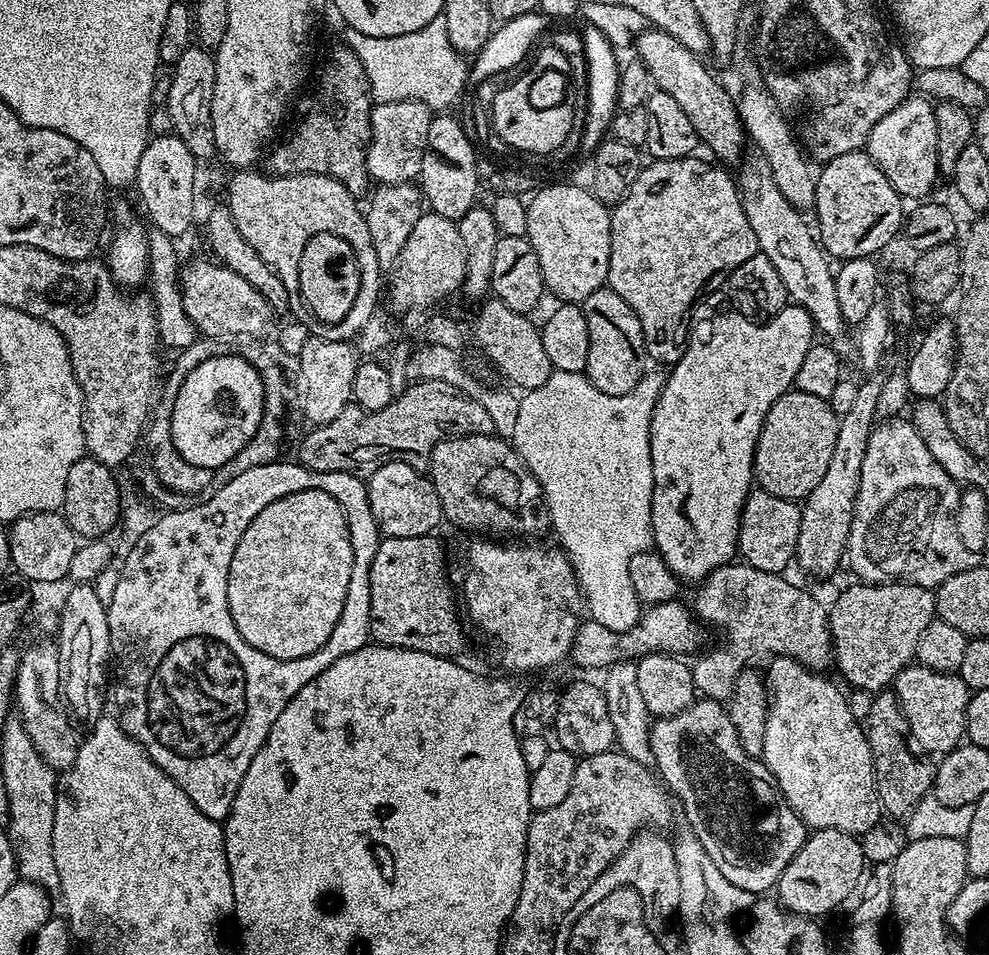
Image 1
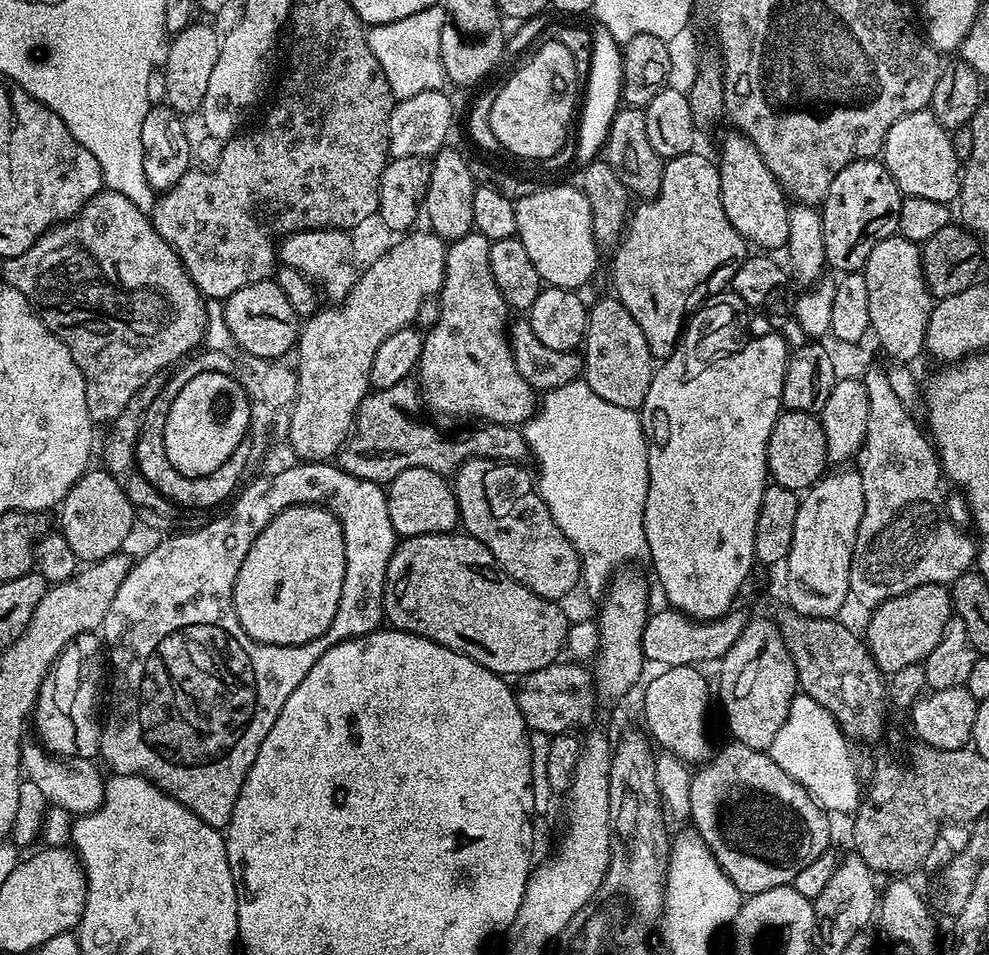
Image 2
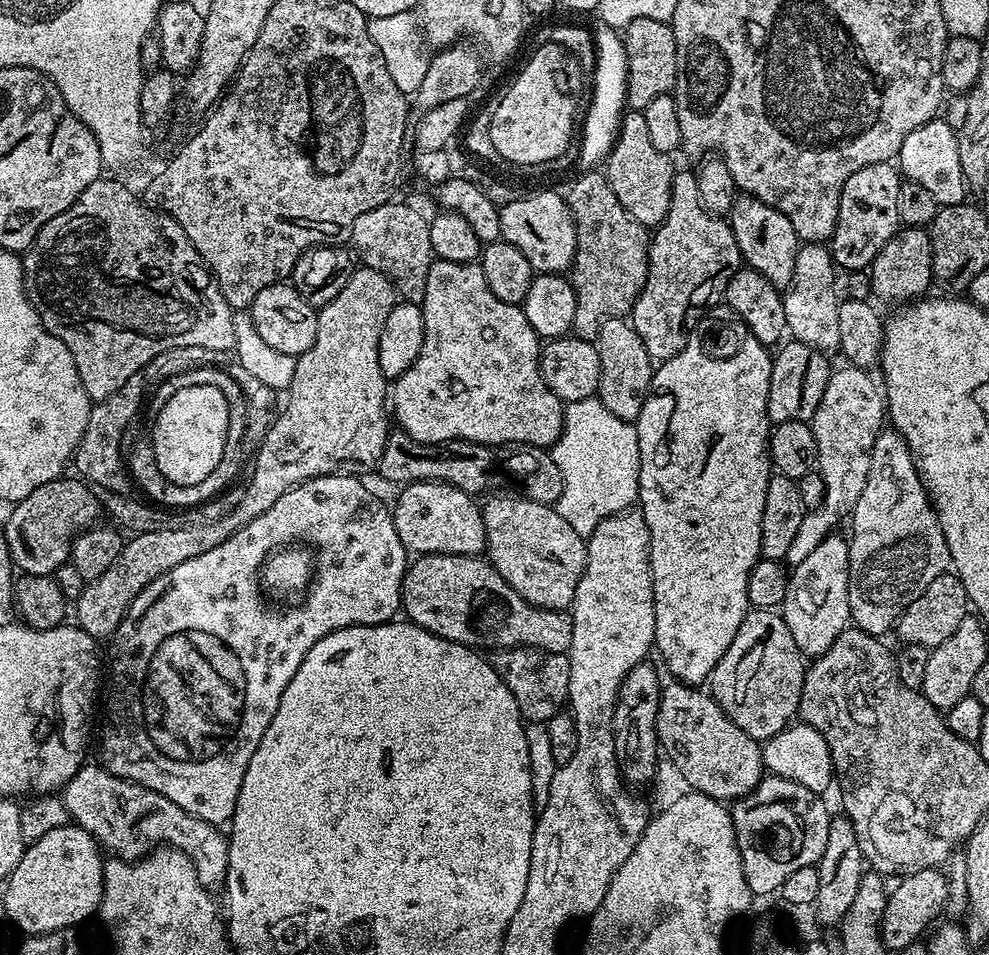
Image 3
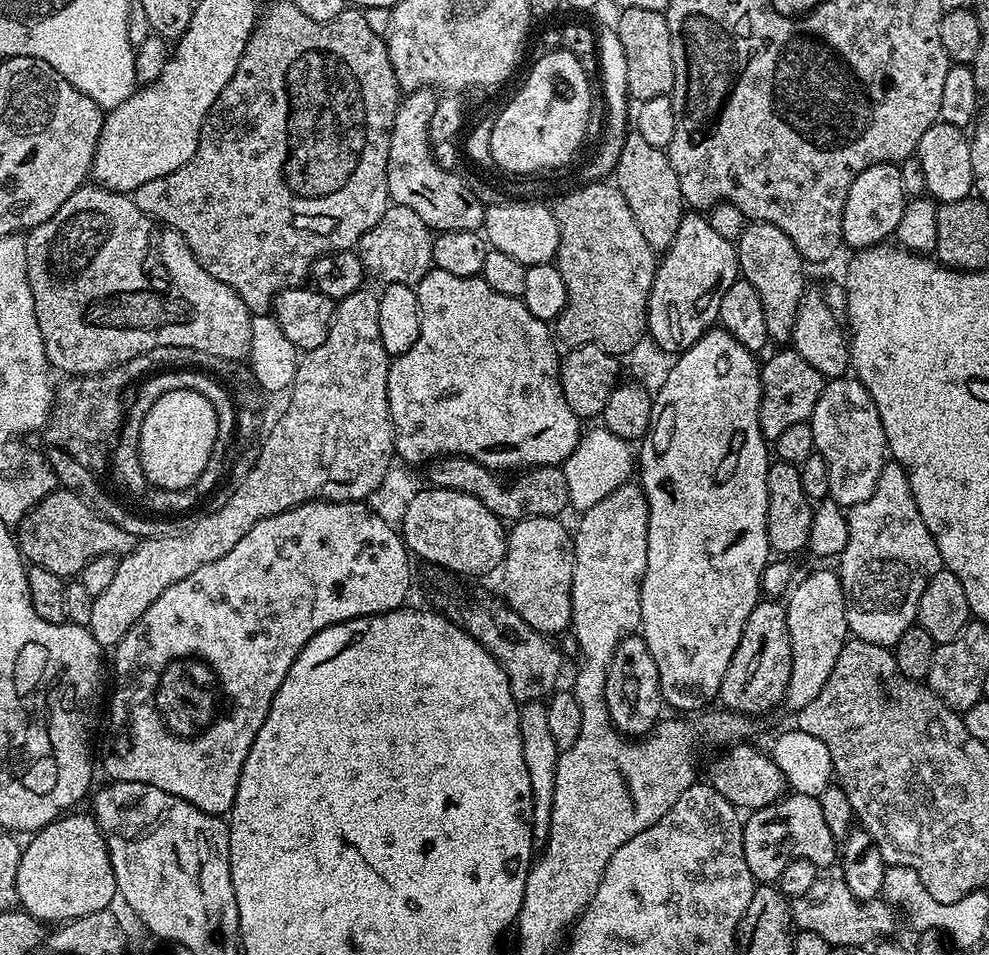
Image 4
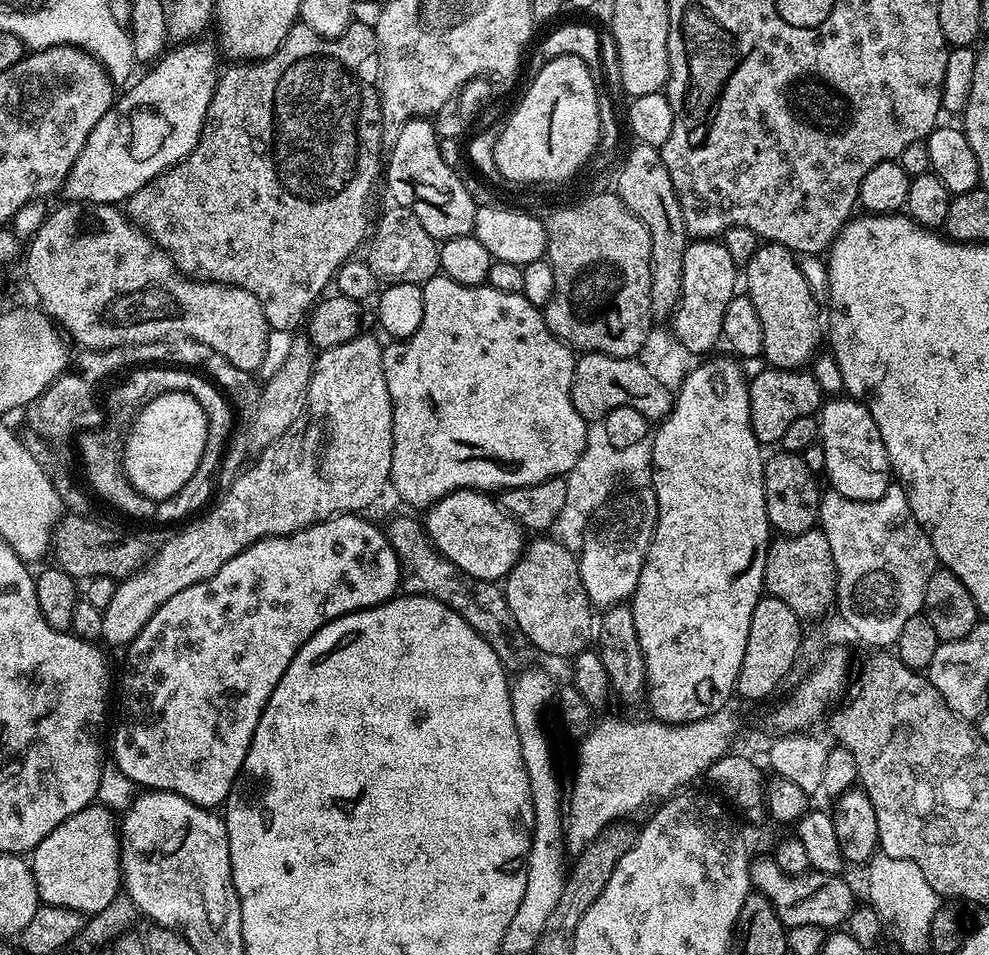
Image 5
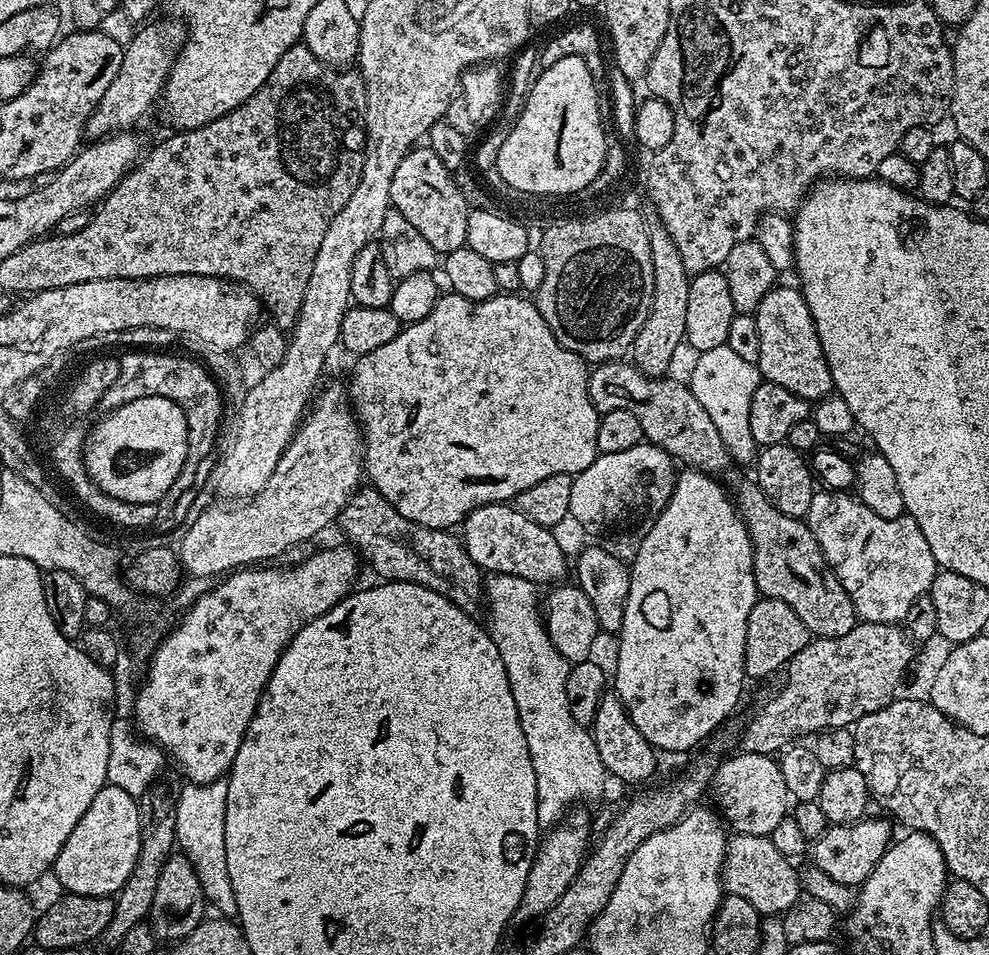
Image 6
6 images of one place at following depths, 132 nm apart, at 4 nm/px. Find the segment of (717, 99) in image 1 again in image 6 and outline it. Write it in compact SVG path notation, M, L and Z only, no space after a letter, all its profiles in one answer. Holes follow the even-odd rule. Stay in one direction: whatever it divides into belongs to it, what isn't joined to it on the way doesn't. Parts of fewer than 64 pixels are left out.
M799 287L770 289L754 313L758 322L758 334L762 334L758 362L761 377L769 384L783 386L790 394L809 402L819 402L833 395L832 375L822 350L822 342L806 306L806 298Z

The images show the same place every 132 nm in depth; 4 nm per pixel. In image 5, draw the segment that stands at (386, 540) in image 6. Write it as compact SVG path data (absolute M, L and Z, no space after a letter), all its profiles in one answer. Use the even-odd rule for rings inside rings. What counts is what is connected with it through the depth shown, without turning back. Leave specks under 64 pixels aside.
M396 516L386 527L388 541L392 543L392 549L396 552L396 557L400 563L400 578L402 588L405 593L418 596L433 596L438 602L450 606L486 642L490 642L490 650L498 654L498 658L504 663L505 669L509 673L519 674L529 665L531 656L534 656L534 649L528 643L526 634L514 622L514 614L510 614L510 606L504 597L504 589L499 583L473 578L466 574L450 558L446 558L432 544L432 539L428 537L425 525L420 524L412 516Z

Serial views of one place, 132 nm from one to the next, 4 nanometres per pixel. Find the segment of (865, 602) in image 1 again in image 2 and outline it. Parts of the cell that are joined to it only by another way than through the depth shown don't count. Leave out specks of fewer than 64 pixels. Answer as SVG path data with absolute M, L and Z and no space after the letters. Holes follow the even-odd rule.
M923 584L898 598L890 598L886 602L875 605L873 612L876 613L868 620L866 643L873 662L884 674L897 672L902 670L902 666L914 666L925 660L930 654L930 650L934 650L934 646L938 646L938 642L942 642L942 634L946 630L950 618L954 615L951 591L943 584Z

